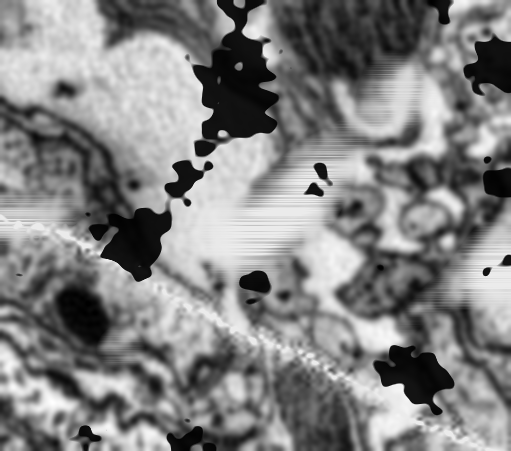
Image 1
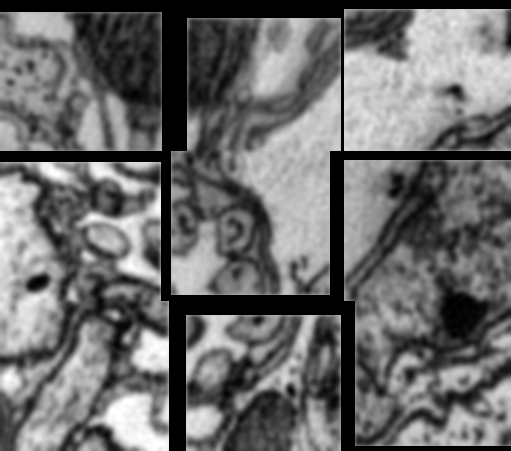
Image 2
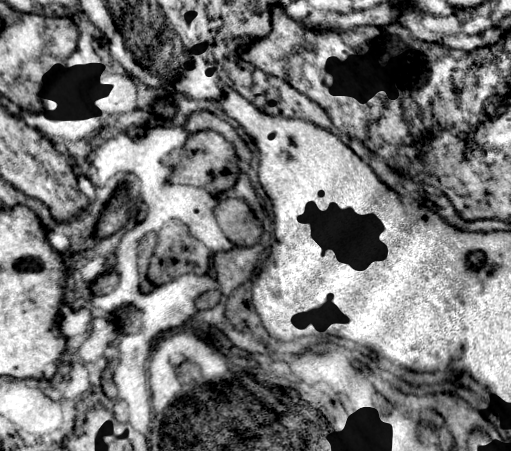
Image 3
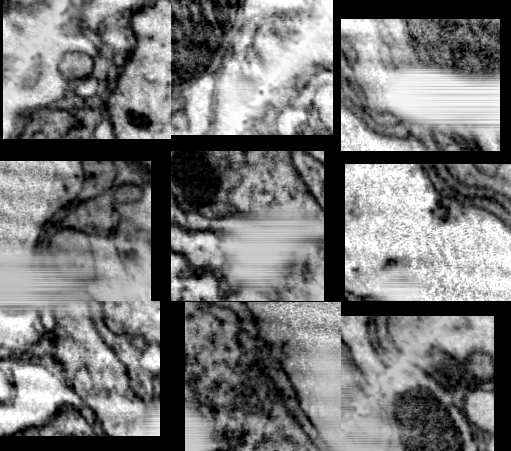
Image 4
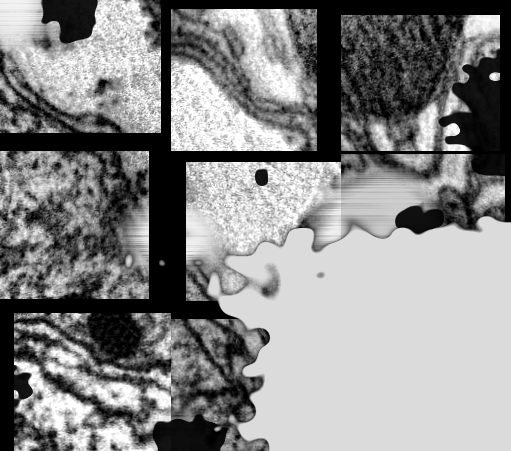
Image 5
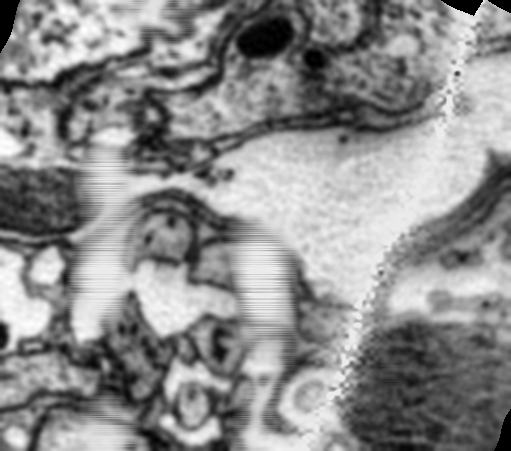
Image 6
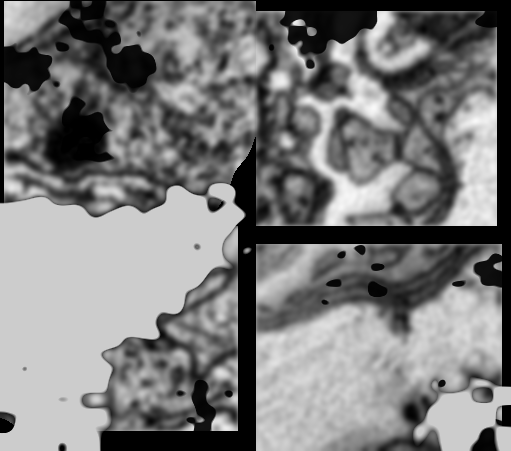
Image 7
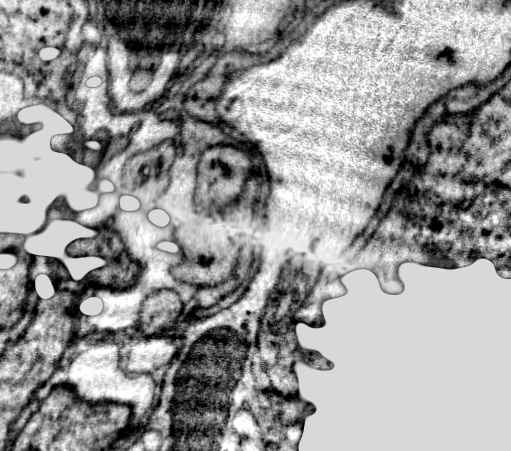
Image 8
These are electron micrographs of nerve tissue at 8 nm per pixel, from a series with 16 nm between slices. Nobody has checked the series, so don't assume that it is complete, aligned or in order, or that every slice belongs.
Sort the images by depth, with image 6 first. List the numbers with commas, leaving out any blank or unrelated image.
6, 1, 8, 2, 5, 4, 7, 3

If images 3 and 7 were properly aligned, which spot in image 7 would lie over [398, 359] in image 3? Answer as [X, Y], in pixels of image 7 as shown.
[341, 306]

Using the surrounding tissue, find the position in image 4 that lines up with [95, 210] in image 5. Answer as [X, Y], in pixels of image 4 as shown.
[234, 367]

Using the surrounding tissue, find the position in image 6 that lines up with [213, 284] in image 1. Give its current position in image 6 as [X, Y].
[209, 170]

